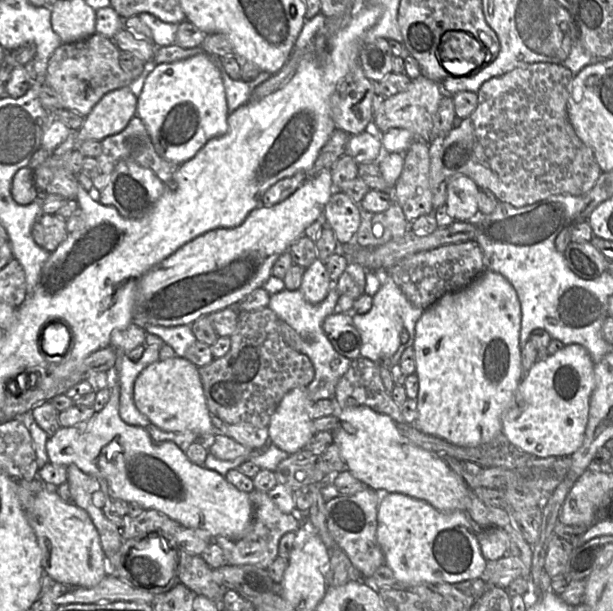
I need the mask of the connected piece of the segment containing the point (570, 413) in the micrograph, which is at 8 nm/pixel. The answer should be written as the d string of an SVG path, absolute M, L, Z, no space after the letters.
M580 344L565 345L553 355L538 359L522 377L503 416L503 434L512 445L539 458L571 456L582 445L594 387L594 362L588 351Z

